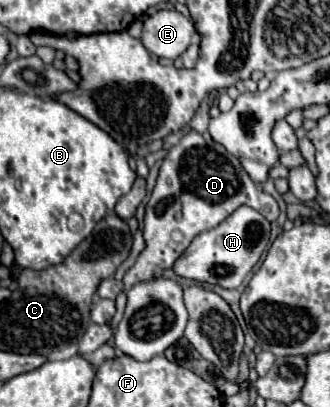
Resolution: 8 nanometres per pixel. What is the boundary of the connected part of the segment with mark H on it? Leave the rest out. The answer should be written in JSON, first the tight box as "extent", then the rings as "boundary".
{"extent":[173,206,271,288],"boundary":[[[241,206],[219,226],[199,234],[175,262],[173,270],[175,274],[187,276],[191,280],[219,284],[223,288],[237,288],[241,286],[245,276],[253,270],[253,266],[259,262],[263,250],[269,244],[269,234],[271,234],[269,222],[257,210]]]}

